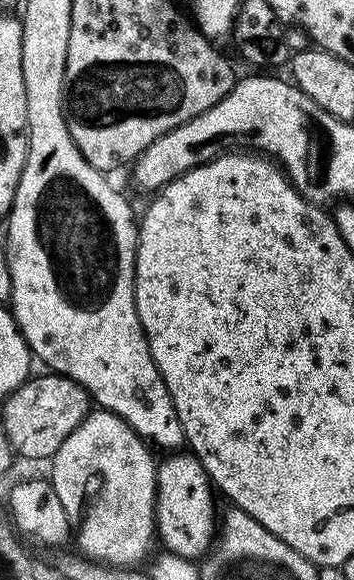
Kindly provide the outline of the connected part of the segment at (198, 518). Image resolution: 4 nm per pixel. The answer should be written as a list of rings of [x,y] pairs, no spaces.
[[[171,452],[166,455],[164,462],[160,461],[155,476],[155,528],[158,541],[177,556],[185,556],[192,560],[202,559],[211,549],[217,533],[217,514],[215,518],[216,491],[208,478],[205,468],[199,459],[190,452]]]

